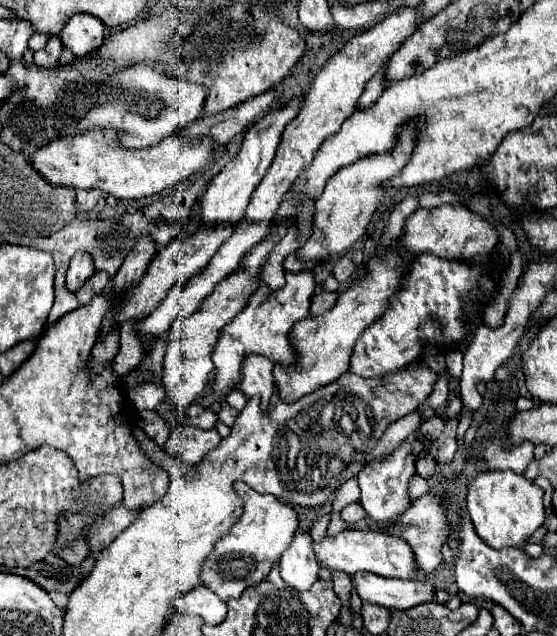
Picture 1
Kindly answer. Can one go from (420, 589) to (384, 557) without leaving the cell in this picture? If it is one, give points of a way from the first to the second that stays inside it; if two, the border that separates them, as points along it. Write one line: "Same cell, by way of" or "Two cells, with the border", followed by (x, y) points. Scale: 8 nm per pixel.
Two cells, with the border (352, 576), (354, 573), (368, 572), (374, 573), (374, 575), (380, 577), (387, 577), (390, 579), (416, 581), (419, 579), (423, 579), (424, 575)

